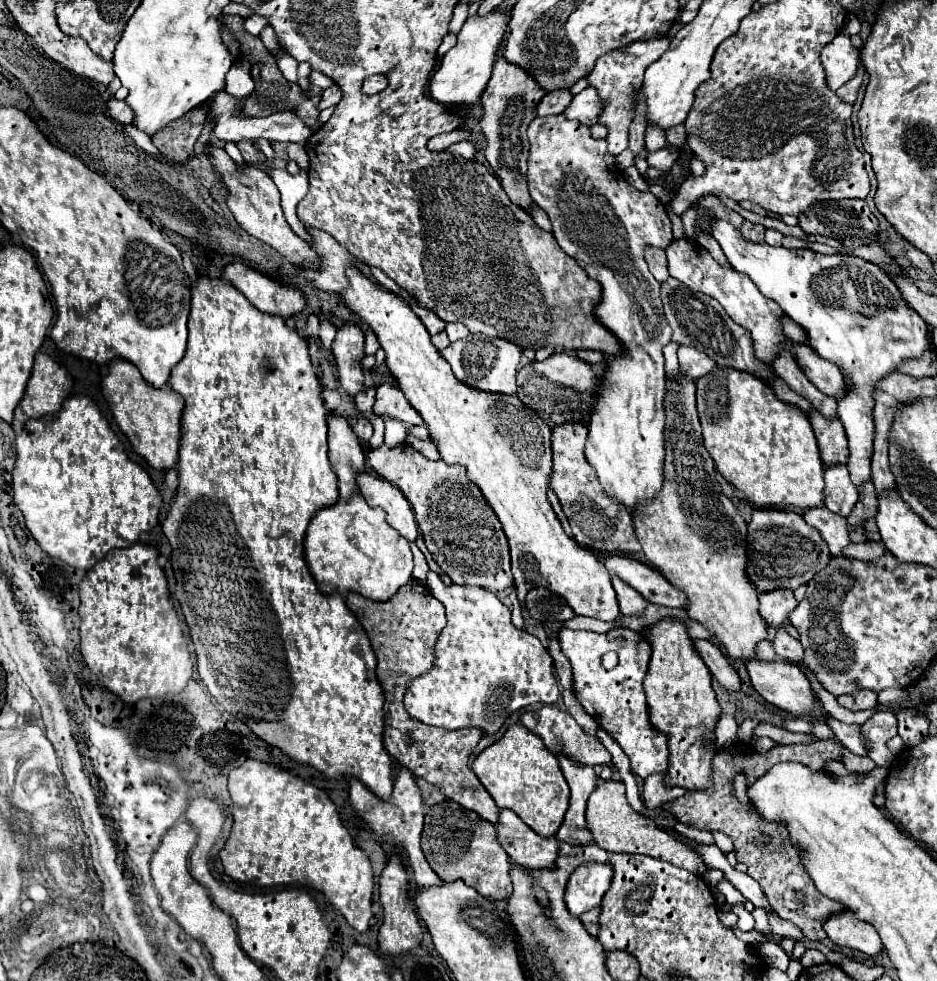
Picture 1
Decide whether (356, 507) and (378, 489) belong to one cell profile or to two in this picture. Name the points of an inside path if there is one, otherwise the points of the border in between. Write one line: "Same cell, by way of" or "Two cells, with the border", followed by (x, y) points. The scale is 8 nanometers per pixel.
Two cells, with the border (359, 493), (363, 496), (365, 502), (373, 508), (382, 508), (385, 511), (385, 518), (389, 526), (394, 528), (398, 535), (406, 538)

